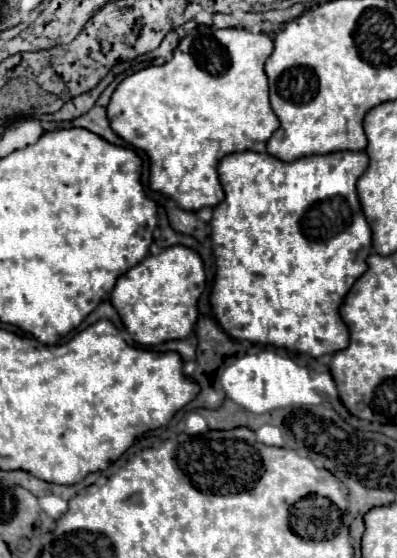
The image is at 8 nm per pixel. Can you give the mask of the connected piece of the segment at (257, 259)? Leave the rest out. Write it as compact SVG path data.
M242 151L242 153L230 153L220 159L218 163L218 177L220 185L224 189L224 201L220 201L214 207L214 215L210 219L210 239L212 239L212 253L216 257L216 279L210 293L210 305L216 321L220 327L238 341L250 341L250 343L262 343L262 345L274 345L288 349L290 353L308 353L312 357L320 357L326 353L336 353L344 347L348 347L348 329L344 321L338 315L340 303L346 297L348 289L354 285L354 281L366 271L366 257L372 251L372 233L368 229L368 223L364 221L364 213L360 209L360 201L356 195L356 181L366 171L368 157L366 153L328 153L328 155L308 155L296 161L280 161L268 153L256 153L256 151Z

